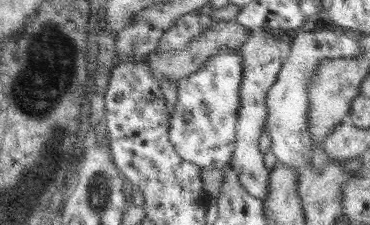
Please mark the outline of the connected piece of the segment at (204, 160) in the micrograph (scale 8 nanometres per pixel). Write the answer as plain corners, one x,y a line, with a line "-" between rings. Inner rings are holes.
222,48
194,73
177,83
178,97
171,109
169,140
182,159
206,169
222,170
231,164
235,150
242,78
241,51

